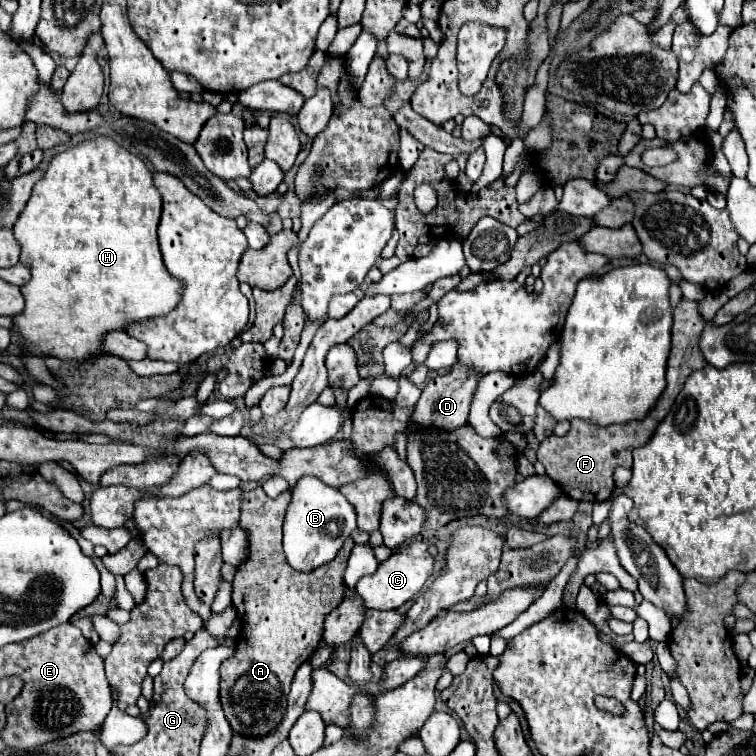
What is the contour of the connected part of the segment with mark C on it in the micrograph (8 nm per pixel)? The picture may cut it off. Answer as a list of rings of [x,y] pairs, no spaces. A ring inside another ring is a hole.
[[[414,540],[408,546],[400,546],[398,550],[394,550],[388,560],[380,562],[374,574],[364,576],[356,584],[356,592],[360,594],[366,608],[374,608],[374,610],[400,608],[404,602],[412,600],[420,592],[420,588],[432,574],[432,566],[434,566],[434,558],[428,554],[428,546],[420,540]]]

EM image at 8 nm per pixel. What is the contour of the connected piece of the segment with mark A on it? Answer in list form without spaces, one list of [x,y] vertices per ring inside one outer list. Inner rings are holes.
[[[258,486],[244,494],[244,506],[240,508],[240,526],[248,530],[248,558],[238,566],[234,576],[234,594],[232,602],[242,622],[242,632],[236,638],[236,654],[226,660],[220,668],[220,702],[224,714],[236,734],[244,734],[248,738],[262,738],[270,734],[280,724],[284,716],[284,702],[288,700],[288,690],[294,678],[294,672],[300,664],[304,664],[320,644],[320,636],[324,630],[324,618],[344,600],[344,570],[348,556],[352,552],[354,540],[346,538],[340,554],[328,566],[320,566],[308,574],[300,574],[292,570],[284,558],[282,550],[282,520],[290,502],[290,492],[282,492],[278,498],[268,498],[264,490]]]

